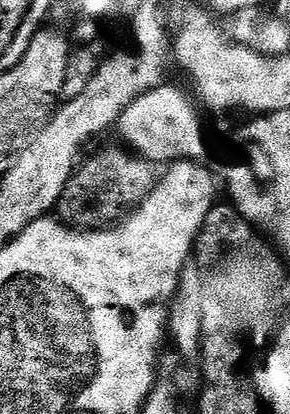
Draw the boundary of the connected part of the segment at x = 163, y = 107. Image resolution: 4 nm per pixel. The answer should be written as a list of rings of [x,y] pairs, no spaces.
[[[163,82],[151,92],[145,92],[143,96],[136,98],[136,102],[122,111],[116,125],[116,132],[122,135],[121,143],[155,166],[169,166],[180,160],[201,161],[201,156],[206,152],[203,113],[196,107],[195,101],[183,92],[173,88],[170,82]]]

